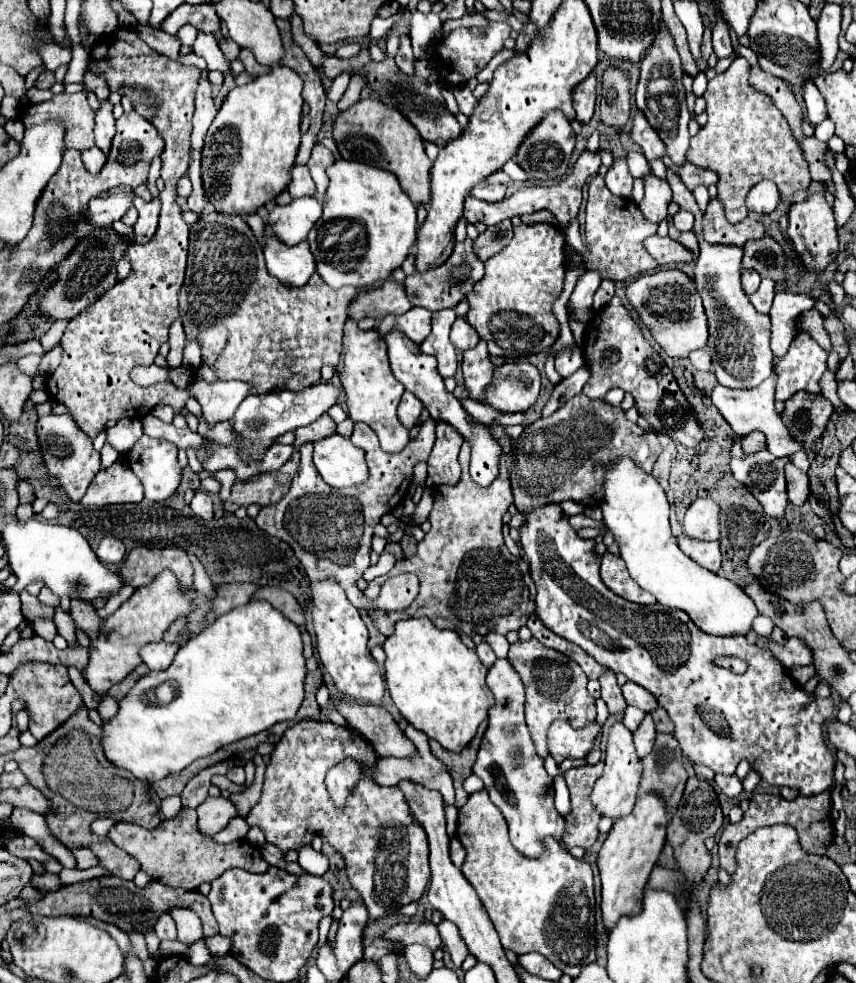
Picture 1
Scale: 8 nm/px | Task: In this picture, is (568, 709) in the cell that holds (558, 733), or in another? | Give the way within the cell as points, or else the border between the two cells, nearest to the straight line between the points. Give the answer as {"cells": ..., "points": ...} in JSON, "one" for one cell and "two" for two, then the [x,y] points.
{"cells":"two","points":[[549,754],[547,743],[548,730],[549,727],[557,719],[566,719],[573,726],[573,729],[584,729],[587,725],[593,724],[595,722]]}

